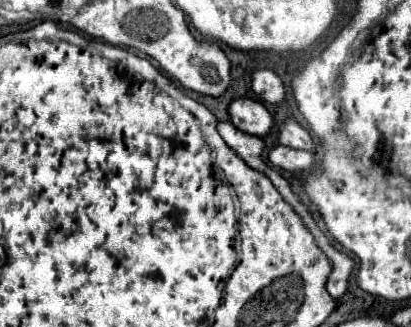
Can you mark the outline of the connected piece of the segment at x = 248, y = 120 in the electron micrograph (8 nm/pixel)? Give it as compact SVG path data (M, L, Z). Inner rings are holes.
M249 97L233 99L227 107L227 113L231 117L231 123L249 135L263 137L273 127L271 113L259 101L249 99Z

